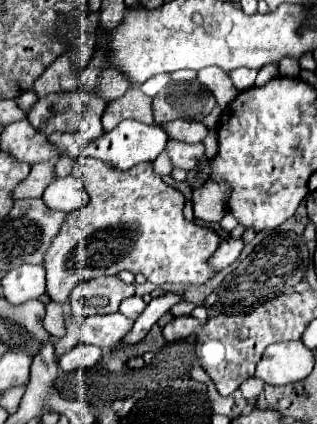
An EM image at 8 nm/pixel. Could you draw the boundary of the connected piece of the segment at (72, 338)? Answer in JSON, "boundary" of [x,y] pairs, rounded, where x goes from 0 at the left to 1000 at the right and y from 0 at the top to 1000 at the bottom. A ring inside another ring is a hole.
{"boundary":[[[215,741],[208,745],[208,788],[183,802],[183,811],[170,816],[177,825],[170,825],[170,840],[177,840],[177,849],[189,849],[189,840],[196,835],[208,835],[221,821],[233,821],[240,811],[252,811],[252,764],[246,764],[246,755],[227,745],[227,741]]]}

